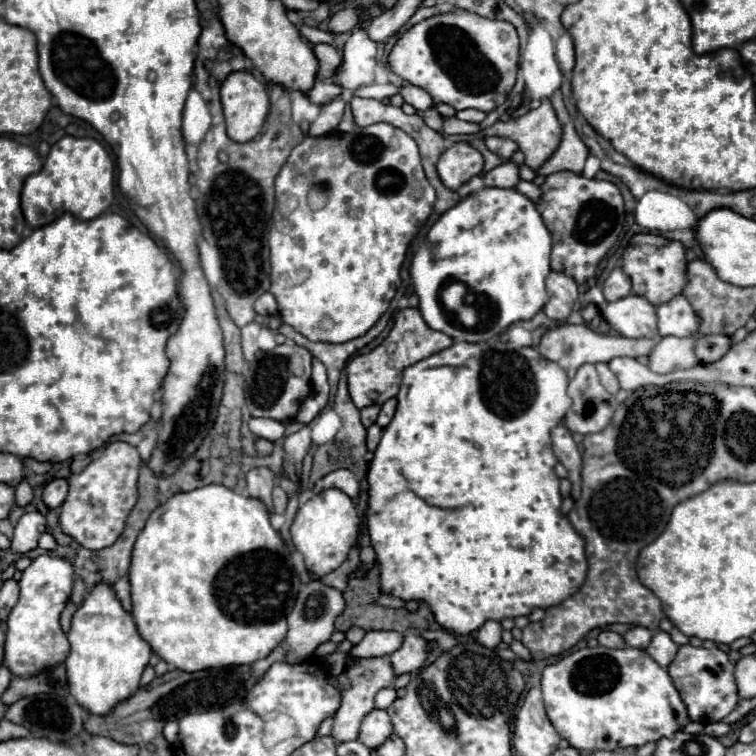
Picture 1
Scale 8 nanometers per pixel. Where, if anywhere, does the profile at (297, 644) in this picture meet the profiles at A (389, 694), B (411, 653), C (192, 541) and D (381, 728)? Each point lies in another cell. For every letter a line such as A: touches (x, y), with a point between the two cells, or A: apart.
A: apart
B: apart
C: touches (277, 643)
D: apart

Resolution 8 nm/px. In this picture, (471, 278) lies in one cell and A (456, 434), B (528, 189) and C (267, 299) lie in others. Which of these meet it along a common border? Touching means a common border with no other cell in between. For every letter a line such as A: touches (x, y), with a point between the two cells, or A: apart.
A: touches (475, 342)
B: touches (524, 195)
C: apart

